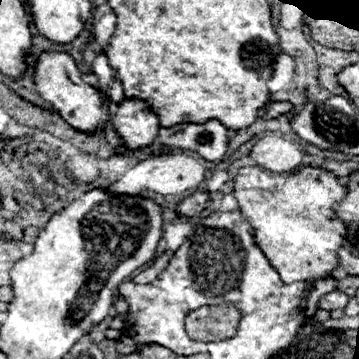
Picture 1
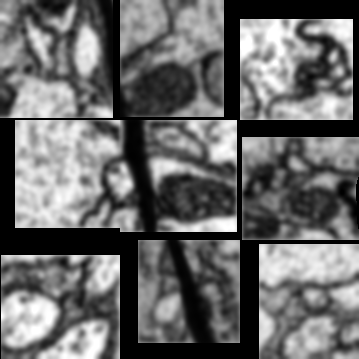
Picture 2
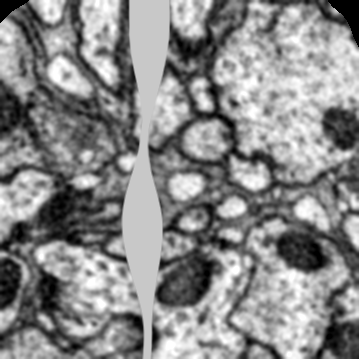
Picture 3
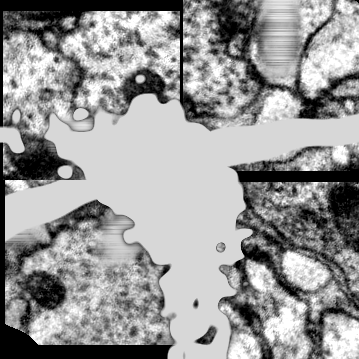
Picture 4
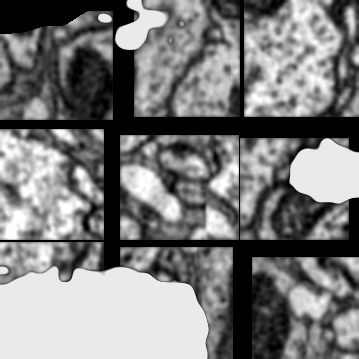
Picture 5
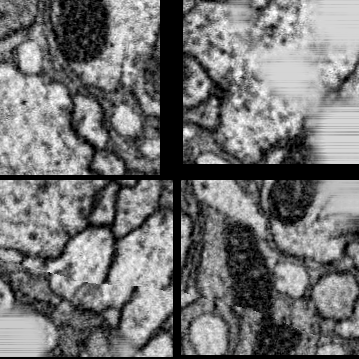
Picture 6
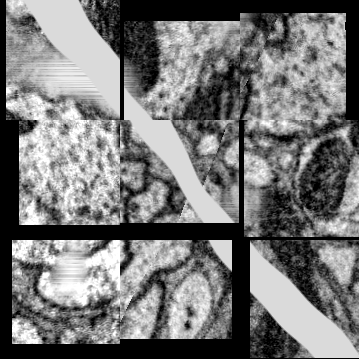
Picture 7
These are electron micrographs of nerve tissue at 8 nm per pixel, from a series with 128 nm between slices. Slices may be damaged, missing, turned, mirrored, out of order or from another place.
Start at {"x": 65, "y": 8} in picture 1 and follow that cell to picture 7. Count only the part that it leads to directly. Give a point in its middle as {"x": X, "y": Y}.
{"x": 106, "y": 273}

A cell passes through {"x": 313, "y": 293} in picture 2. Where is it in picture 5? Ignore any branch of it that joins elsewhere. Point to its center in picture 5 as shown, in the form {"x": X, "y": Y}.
{"x": 295, "y": 217}

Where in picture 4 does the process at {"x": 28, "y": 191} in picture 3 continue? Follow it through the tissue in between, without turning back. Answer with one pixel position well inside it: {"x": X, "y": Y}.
{"x": 352, "y": 39}

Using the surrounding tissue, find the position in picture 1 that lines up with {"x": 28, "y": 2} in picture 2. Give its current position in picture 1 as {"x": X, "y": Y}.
{"x": 343, "y": 105}

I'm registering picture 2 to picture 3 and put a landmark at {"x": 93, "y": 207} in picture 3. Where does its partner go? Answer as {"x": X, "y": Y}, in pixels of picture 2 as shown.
{"x": 176, "y": 183}

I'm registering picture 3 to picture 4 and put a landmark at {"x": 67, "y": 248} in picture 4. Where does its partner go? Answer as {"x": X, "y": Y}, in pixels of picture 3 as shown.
{"x": 312, "y": 165}

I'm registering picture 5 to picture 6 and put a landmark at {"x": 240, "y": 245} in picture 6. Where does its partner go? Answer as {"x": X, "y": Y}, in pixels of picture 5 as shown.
{"x": 257, "y": 275}

